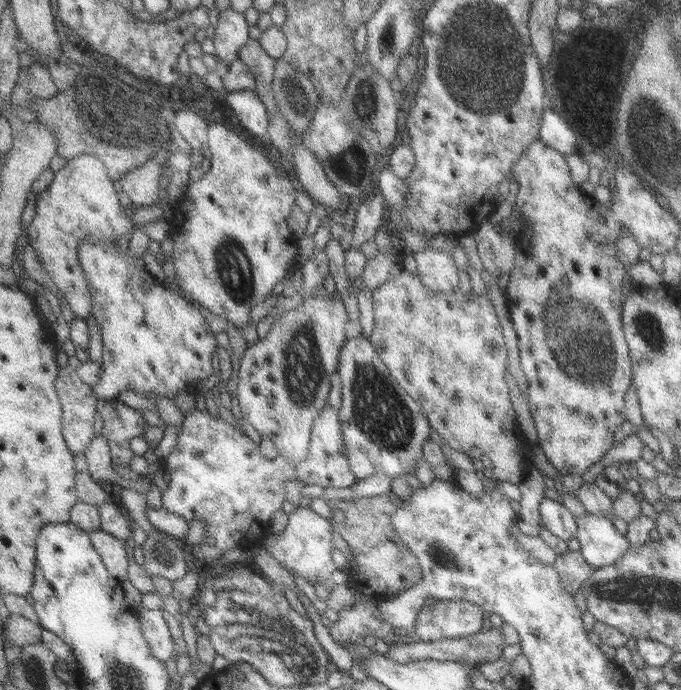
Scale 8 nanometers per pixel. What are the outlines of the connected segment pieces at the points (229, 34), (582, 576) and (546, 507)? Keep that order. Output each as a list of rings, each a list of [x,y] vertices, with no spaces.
[[[230,7],[219,13],[211,36],[216,60],[227,65],[238,58],[238,50],[248,39],[247,25],[245,17]]]
[[[571,550],[557,555],[552,562],[552,567],[558,574],[562,589],[570,595],[573,595],[595,570],[582,559],[579,551]]]
[[[544,497],[539,503],[538,513],[542,528],[559,538],[571,540],[575,536],[576,517],[574,517],[561,503]]]

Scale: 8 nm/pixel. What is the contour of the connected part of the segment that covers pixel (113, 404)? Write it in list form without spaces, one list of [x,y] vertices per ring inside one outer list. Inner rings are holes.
[[[99,400],[97,414],[103,421],[100,435],[107,441],[112,466],[128,466],[134,454],[129,449],[129,440],[142,436],[148,426],[139,411],[133,410],[119,400]]]

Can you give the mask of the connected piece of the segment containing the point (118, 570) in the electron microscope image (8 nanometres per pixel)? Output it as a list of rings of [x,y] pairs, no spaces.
[[[100,529],[89,531],[88,537],[110,576],[120,582],[125,580],[129,560],[124,543]]]

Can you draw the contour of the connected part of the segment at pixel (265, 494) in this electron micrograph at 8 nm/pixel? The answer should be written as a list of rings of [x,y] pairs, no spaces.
[[[328,402],[321,410],[319,415],[315,415],[315,421],[311,423],[311,434],[310,434],[310,444],[307,449],[307,456],[302,459],[302,462],[289,462],[286,458],[283,458],[281,455],[277,455],[274,459],[265,459],[261,453],[259,453],[259,448],[257,446],[253,446],[243,434],[239,434],[239,431],[235,430],[231,425],[225,423],[219,416],[216,418],[211,418],[208,412],[203,413],[198,410],[193,410],[184,415],[184,420],[182,422],[181,431],[177,431],[176,444],[173,447],[173,451],[167,455],[163,460],[163,468],[165,468],[165,472],[168,472],[170,476],[169,486],[161,493],[161,502],[162,509],[167,512],[171,512],[171,514],[180,516],[184,521],[187,521],[189,524],[192,520],[201,520],[201,522],[205,522],[207,524],[207,537],[205,538],[205,542],[203,541],[201,544],[207,544],[207,546],[215,546],[215,548],[219,548],[223,553],[228,552],[229,550],[233,550],[233,548],[237,548],[239,544],[243,544],[245,540],[251,540],[251,538],[255,538],[255,536],[261,536],[261,534],[269,534],[269,524],[267,524],[267,519],[269,516],[275,512],[275,510],[279,510],[281,508],[281,503],[284,500],[283,496],[283,485],[286,484],[287,481],[299,481],[304,482],[307,485],[317,485],[321,486],[321,488],[347,488],[354,483],[353,475],[351,471],[348,469],[347,457],[345,454],[345,449],[342,443],[341,431],[339,428],[339,419],[337,419],[337,413],[331,409]]]

